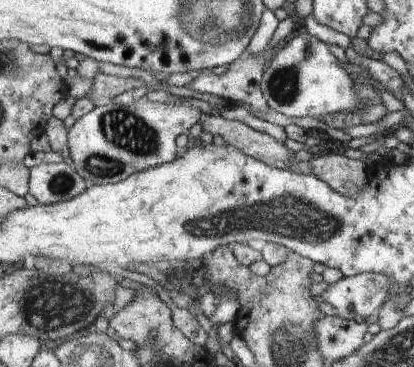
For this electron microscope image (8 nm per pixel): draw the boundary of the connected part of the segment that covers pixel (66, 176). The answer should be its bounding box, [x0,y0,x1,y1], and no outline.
[29,163,86,204]

